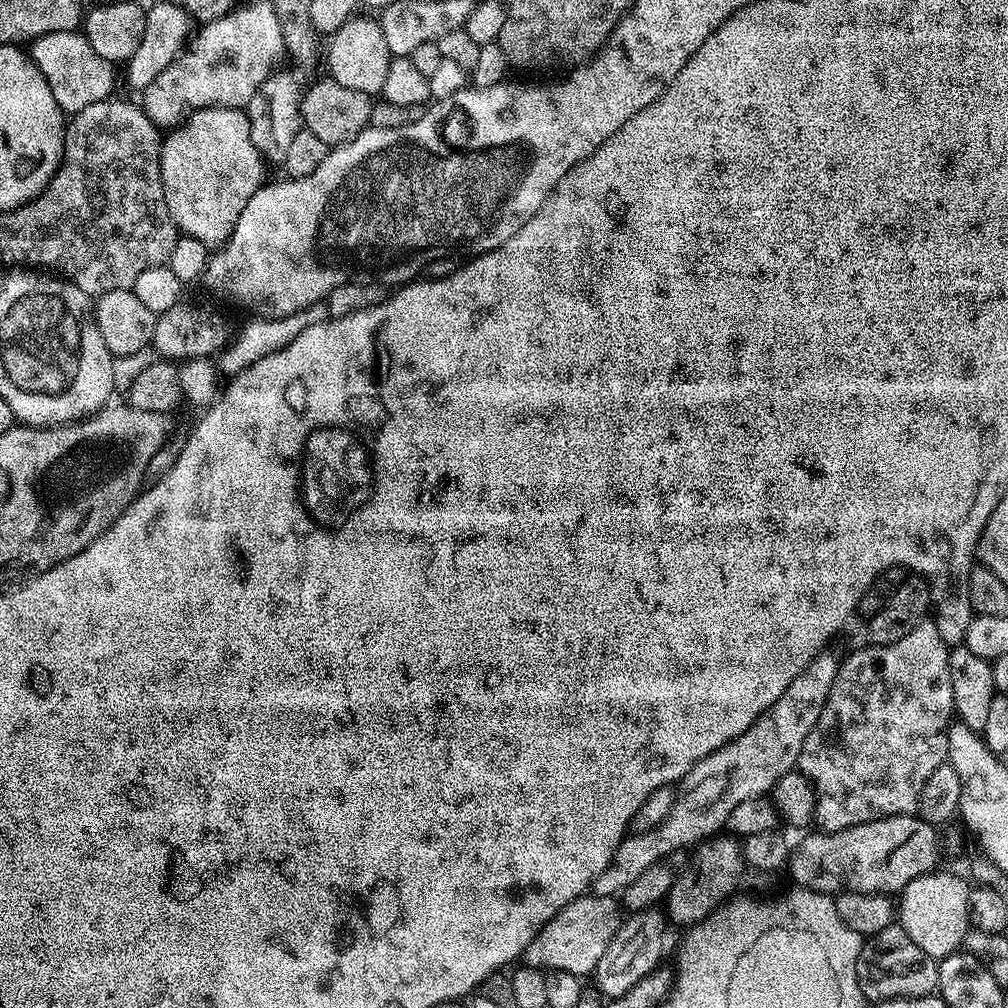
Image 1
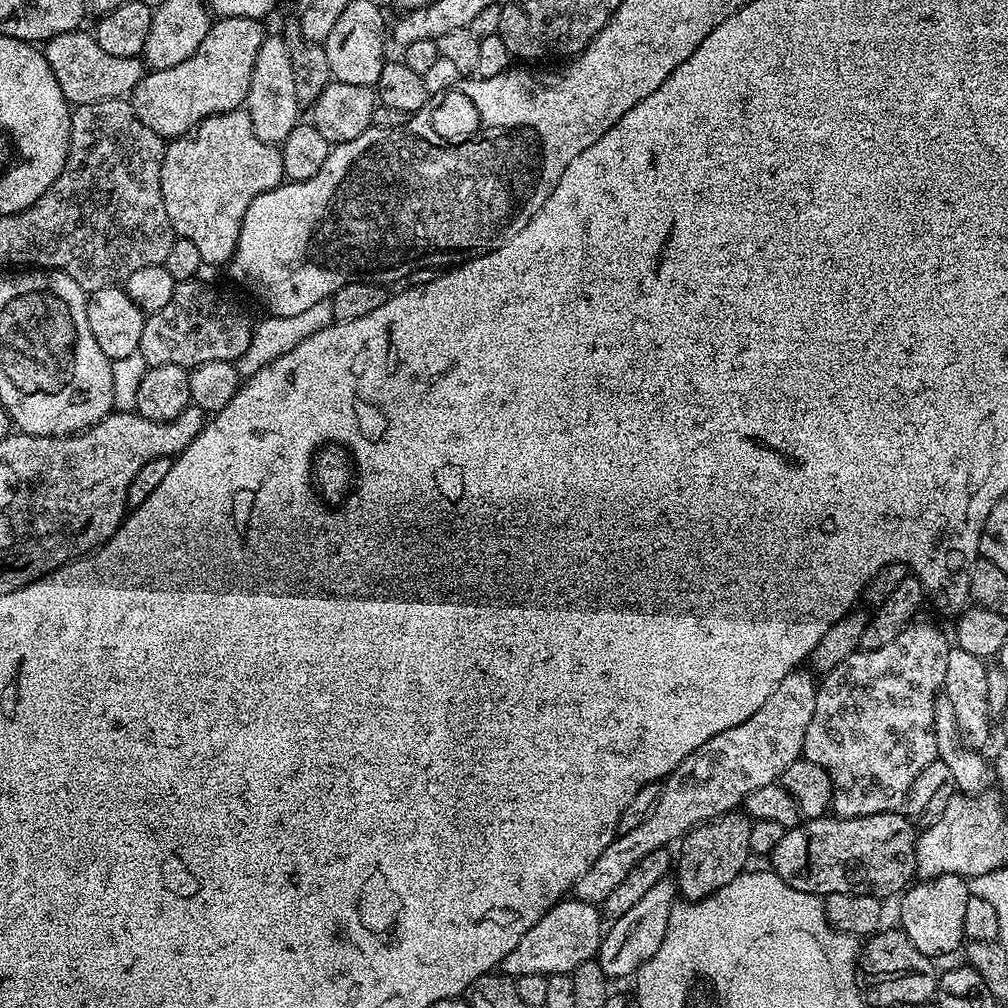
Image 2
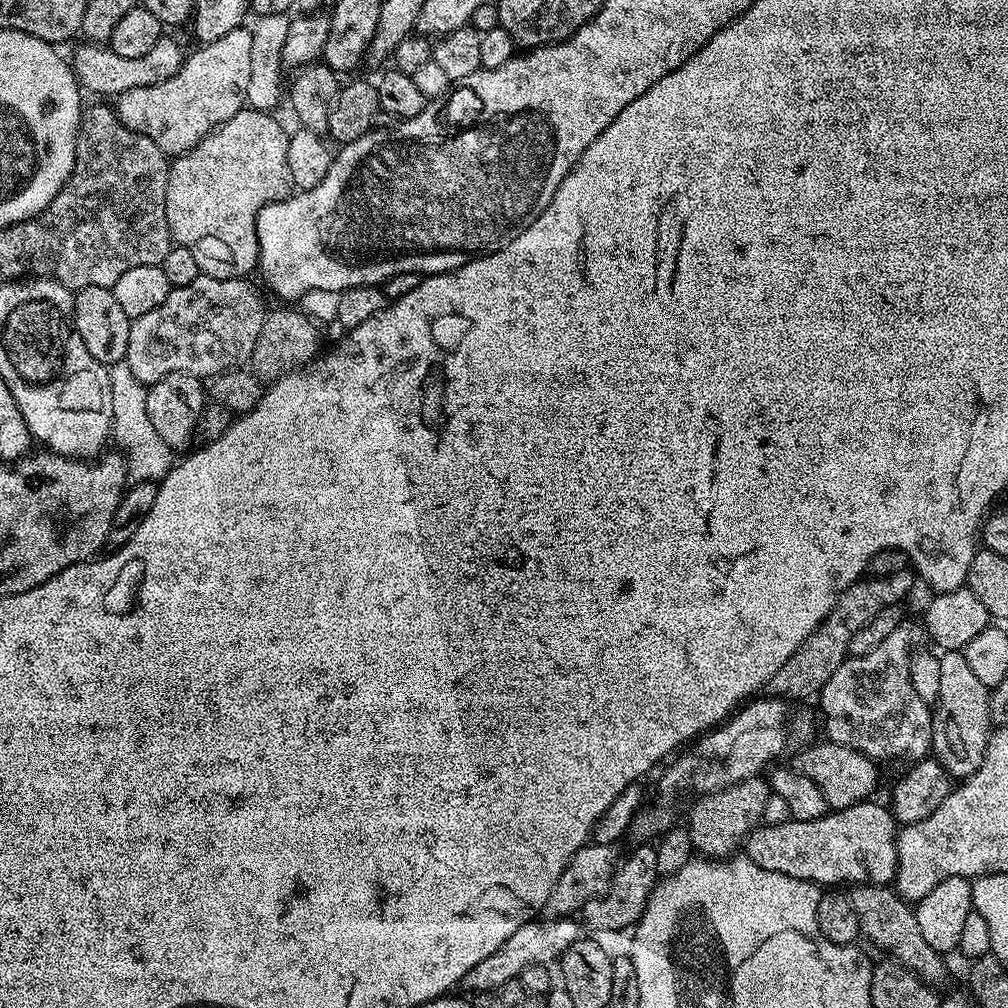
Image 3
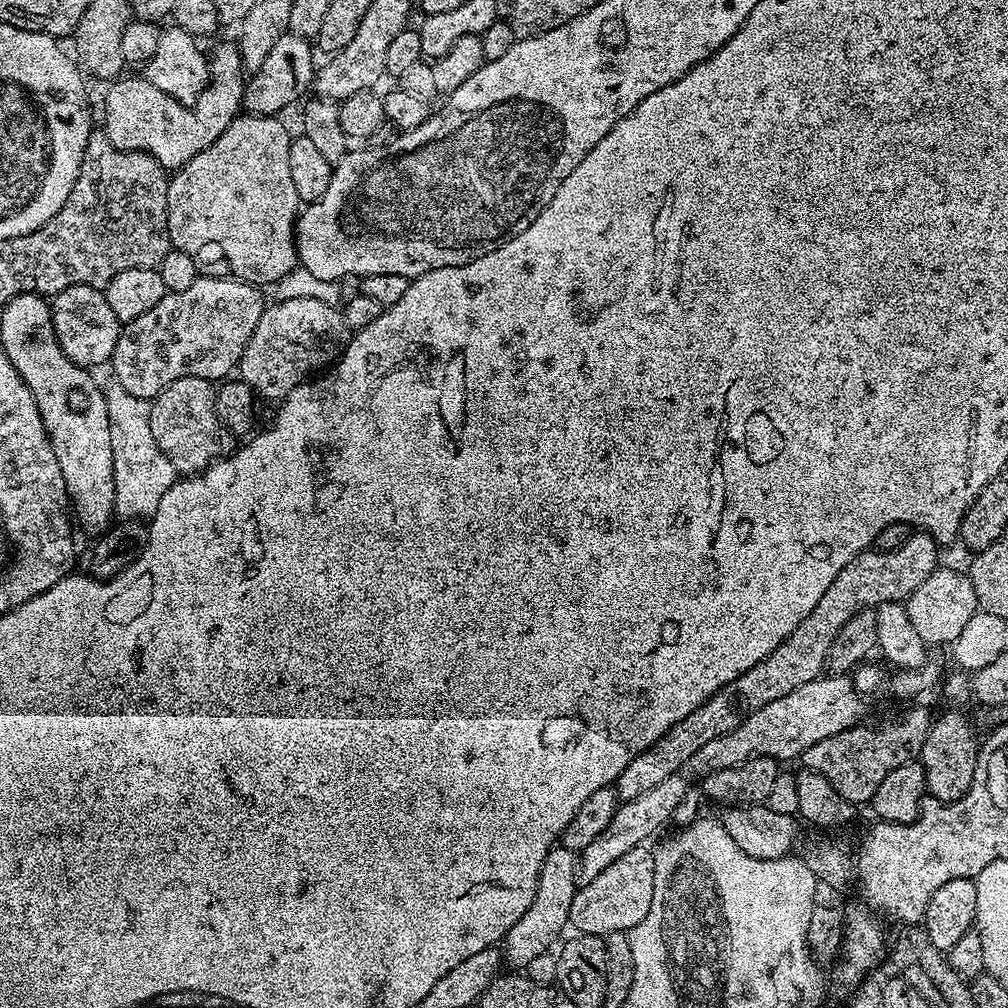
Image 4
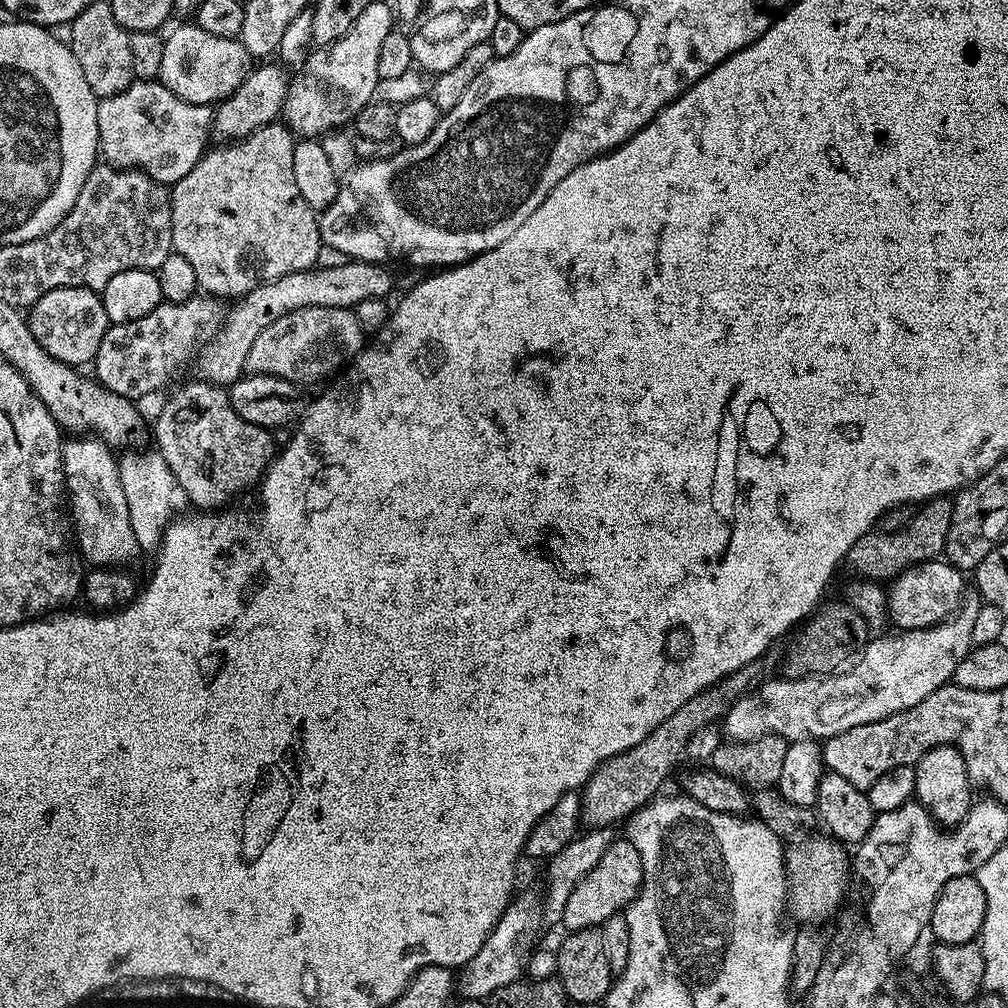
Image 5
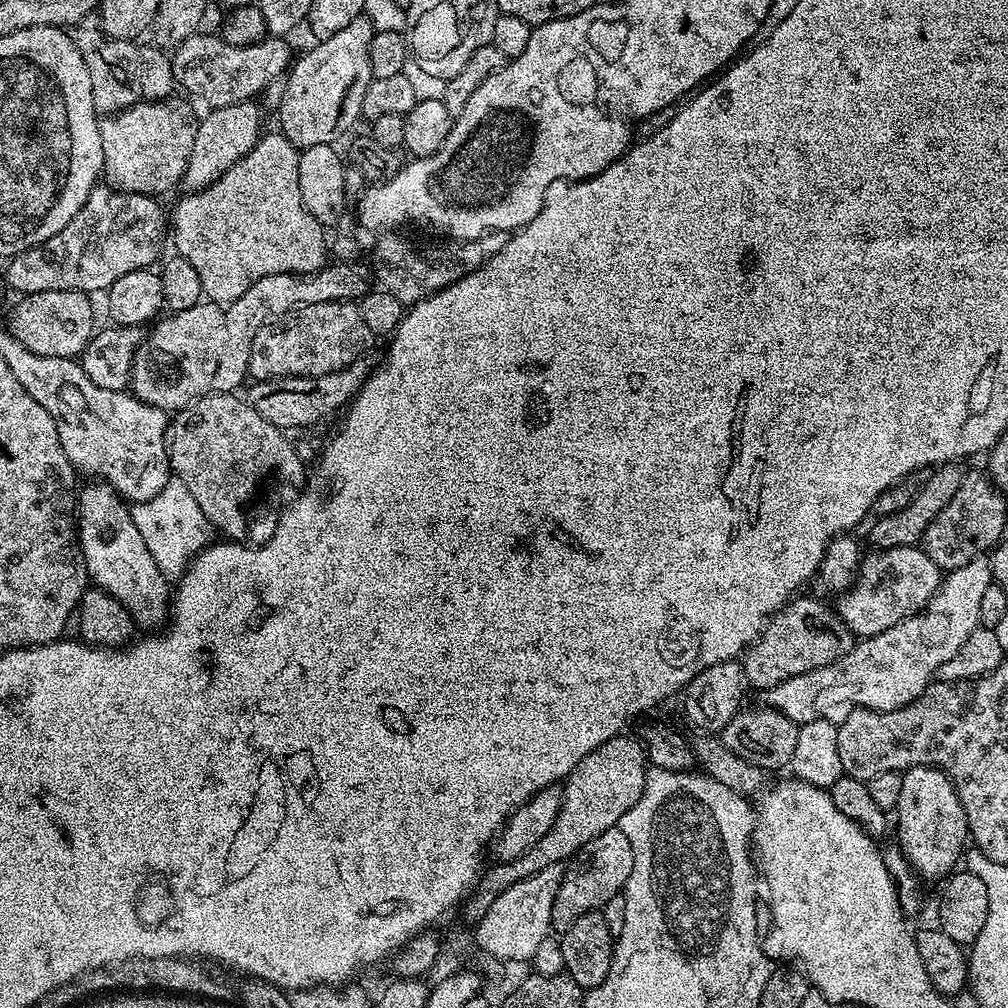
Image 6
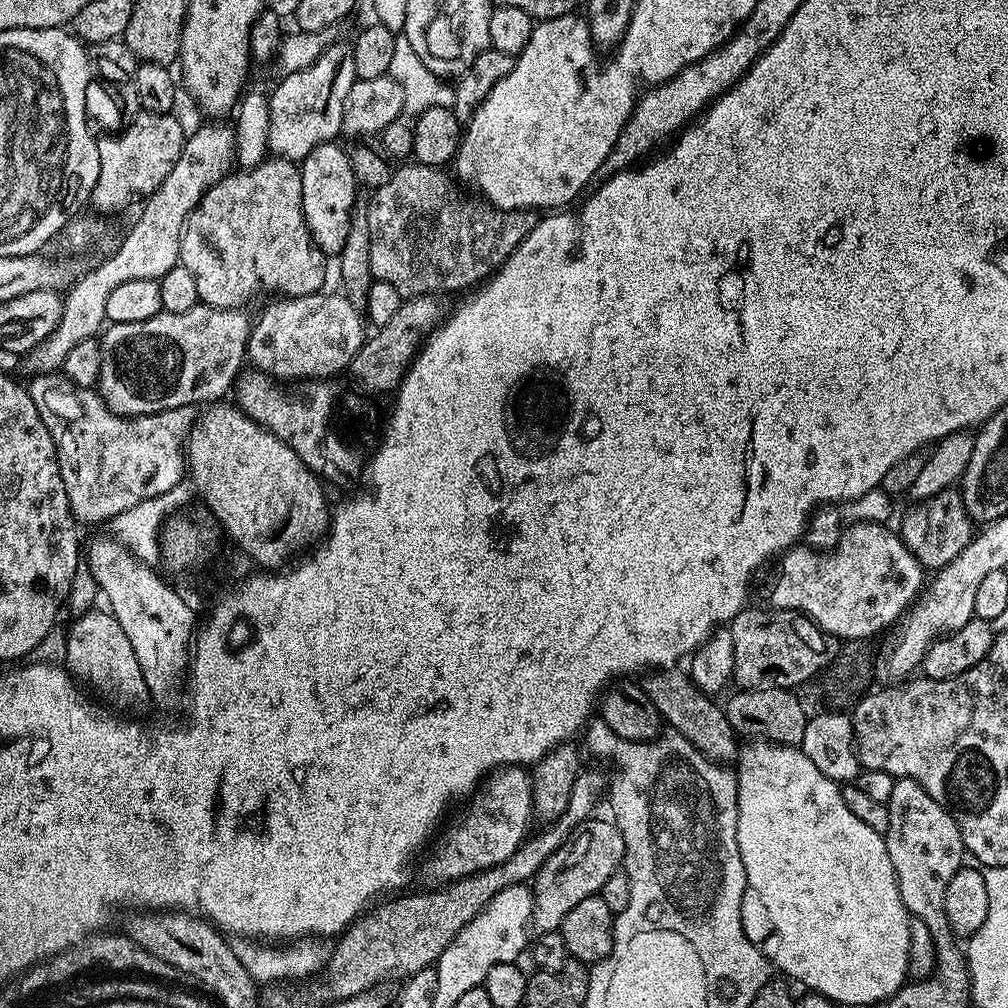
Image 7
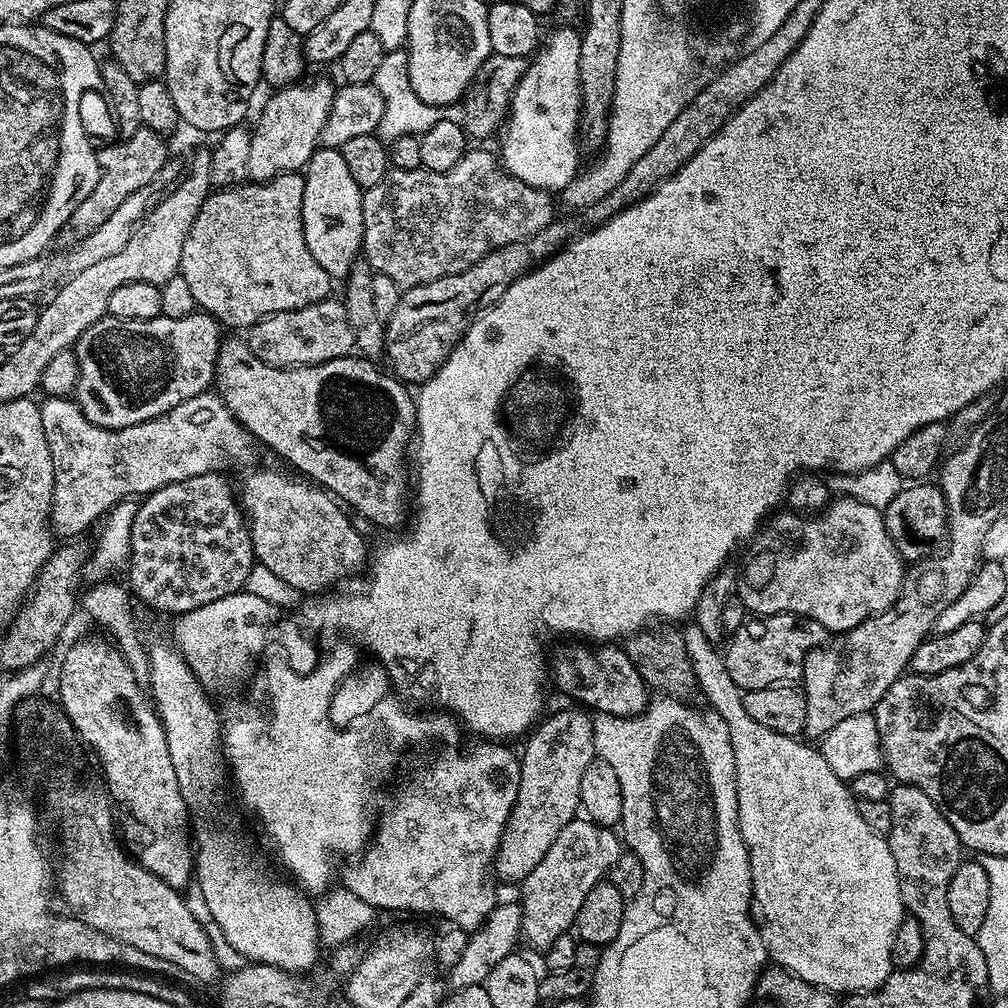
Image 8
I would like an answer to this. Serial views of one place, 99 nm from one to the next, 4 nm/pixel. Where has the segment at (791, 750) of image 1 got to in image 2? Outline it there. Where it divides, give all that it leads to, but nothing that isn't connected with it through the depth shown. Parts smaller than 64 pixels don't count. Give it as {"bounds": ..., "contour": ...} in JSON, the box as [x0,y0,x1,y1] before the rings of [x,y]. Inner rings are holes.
{"bounds":[575,671,818,905],"contour":[[[811,671],[792,672],[781,682],[778,690],[762,702],[762,710],[750,714],[746,722],[730,726],[730,730],[722,730],[722,734],[714,734],[710,742],[680,763],[663,781],[660,797],[651,814],[638,822],[634,830],[617,834],[596,859],[594,866],[578,878],[575,899],[603,905],[604,900],[610,898],[610,893],[626,879],[626,874],[642,862],[642,858],[659,848],[675,845],[696,825],[706,824],[725,812],[739,809],[749,792],[777,783],[786,766],[801,759],[804,751],[806,726],[810,726],[810,718],[814,718],[818,687],[817,681],[812,679]]]}

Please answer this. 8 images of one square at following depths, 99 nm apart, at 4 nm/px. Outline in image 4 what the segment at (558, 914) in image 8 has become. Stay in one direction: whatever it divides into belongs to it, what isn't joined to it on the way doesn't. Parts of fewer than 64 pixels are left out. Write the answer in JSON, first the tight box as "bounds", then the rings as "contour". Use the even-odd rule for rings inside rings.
{"bounds":[569,846,654,938],"contour":[[[641,846],[630,850],[629,853],[622,854],[617,861],[610,866],[606,866],[593,881],[580,884],[574,894],[574,902],[570,902],[569,925],[577,933],[594,935],[605,938],[615,932],[631,932],[642,918],[646,918],[650,910],[650,902],[654,899],[654,852],[651,847]]]}

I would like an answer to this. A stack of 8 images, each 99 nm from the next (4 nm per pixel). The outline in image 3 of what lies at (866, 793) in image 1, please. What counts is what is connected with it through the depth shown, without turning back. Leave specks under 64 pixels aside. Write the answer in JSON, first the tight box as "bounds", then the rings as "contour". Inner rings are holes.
{"bounds":[818,622,932,761],"contour":[[[901,622],[874,650],[861,656],[849,655],[834,670],[830,682],[818,694],[820,716],[824,719],[823,739],[859,752],[869,761],[925,759],[932,746],[932,712],[918,698],[911,685],[909,664],[915,644],[925,639],[919,623]]]}

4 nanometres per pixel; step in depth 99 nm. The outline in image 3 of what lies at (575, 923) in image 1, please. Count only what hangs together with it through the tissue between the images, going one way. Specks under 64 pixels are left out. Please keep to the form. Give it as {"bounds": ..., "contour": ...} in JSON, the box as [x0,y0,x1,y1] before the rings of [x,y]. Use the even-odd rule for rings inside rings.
{"bounds":[463,918,581,994],"contour":[[[548,918],[543,921],[545,924],[536,924],[540,922],[524,924],[518,930],[514,930],[514,934],[510,934],[510,938],[506,938],[506,942],[502,942],[502,946],[494,950],[494,954],[482,958],[482,962],[478,962],[478,966],[474,966],[474,970],[470,970],[470,974],[464,976],[463,987],[468,987],[469,993],[472,994],[489,992],[498,986],[519,981],[522,970],[526,970],[528,966],[539,964],[548,966],[551,965],[551,960],[559,961],[564,951],[574,945],[576,940],[581,939],[581,925],[579,923],[576,925],[574,921],[572,918]]]}

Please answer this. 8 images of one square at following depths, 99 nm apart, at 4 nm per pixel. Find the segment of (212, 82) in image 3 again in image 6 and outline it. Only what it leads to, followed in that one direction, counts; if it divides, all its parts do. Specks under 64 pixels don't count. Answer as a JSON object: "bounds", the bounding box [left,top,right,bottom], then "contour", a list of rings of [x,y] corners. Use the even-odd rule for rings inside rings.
{"bounds":[100,99,198,198],"contour":[[[176,99],[140,100],[116,115],[105,115],[100,120],[104,159],[102,176],[107,187],[117,192],[160,198],[163,192],[183,181],[190,149],[194,146],[198,112],[187,104],[187,99]]]}

